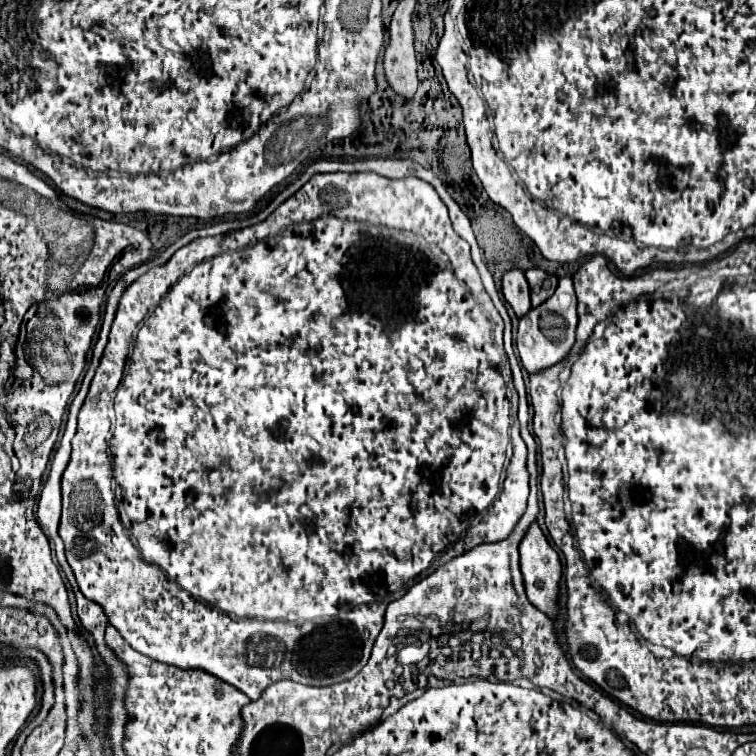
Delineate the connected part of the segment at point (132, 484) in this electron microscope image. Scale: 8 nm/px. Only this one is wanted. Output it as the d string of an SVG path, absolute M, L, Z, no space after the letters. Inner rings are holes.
M371 171L361 173L319 173L313 175L295 195L291 195L285 203L277 207L273 215L269 215L265 221L239 229L227 235L219 237L205 237L195 239L189 245L181 247L169 263L163 267L151 269L147 275L139 277L129 289L125 289L125 295L121 297L117 317L111 327L109 343L105 347L105 353L101 357L101 365L97 367L97 373L91 381L91 389L87 393L87 399L79 411L79 427L72 440L71 461L63 473L61 489L63 489L63 515L59 525L59 535L65 543L65 555L67 563L71 565L77 585L81 593L85 593L87 599L97 601L107 617L109 623L121 633L121 637L139 653L177 665L181 669L201 669L209 675L215 675L217 679L237 687L243 691L251 701L261 695L261 691L281 679L291 679L303 685L333 685L347 679L353 679L369 661L371 647L375 643L375 637L379 635L383 627L383 615L387 609L387 603L391 601L393 593L407 587L413 579L417 579L425 569L433 565L433 559L437 557L435 547L443 547L443 565L455 559L457 555L463 555L469 551L469 547L481 545L481 543L497 543L509 537L515 523L525 513L527 498L529 495L529 473L525 471L525 455L527 447L520 435L520 426L517 417L518 393L511 381L511 369L505 355L503 343L504 322L497 313L493 301L485 293L481 279L477 275L477 269L469 255L469 245L453 231L451 219L447 215L445 203L439 199L439 195L433 191L433 187L417 177L403 177L403 179L387 179ZM321 215L333 215L341 221L315 221ZM307 637L339 637L339 639L307 639Z

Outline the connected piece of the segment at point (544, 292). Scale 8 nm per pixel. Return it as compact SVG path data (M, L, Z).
M537 267L527 269L525 277L531 285L531 303L533 303L533 307L541 305L549 295L553 295L553 291L557 287L557 277L543 271L543 269L537 269Z

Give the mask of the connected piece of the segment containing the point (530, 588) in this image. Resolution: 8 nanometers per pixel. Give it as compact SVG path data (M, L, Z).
M531 523L527 529L521 545L519 545L519 555L521 555L521 573L523 573L523 585L527 599L543 613L555 615L557 611L557 593L559 593L559 579L561 579L561 561L555 549L549 545L547 537L543 535L541 527L537 523Z

